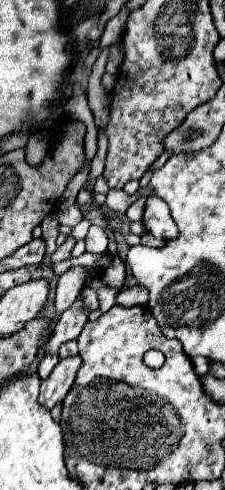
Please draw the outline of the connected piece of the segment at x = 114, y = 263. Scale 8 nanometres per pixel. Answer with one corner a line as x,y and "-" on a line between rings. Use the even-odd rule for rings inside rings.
113,254
113,256
111,256
111,264
109,264
105,270
99,270
97,276
99,276
107,286
111,286
111,288
115,288
115,290
121,290
123,284
125,284
125,264
123,264
123,260
121,260
117,254

